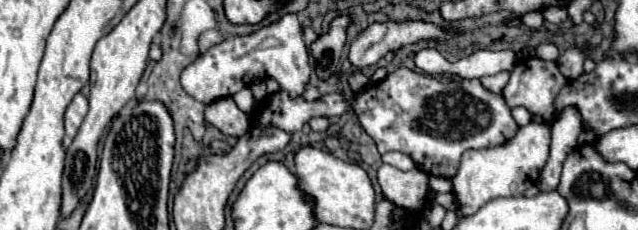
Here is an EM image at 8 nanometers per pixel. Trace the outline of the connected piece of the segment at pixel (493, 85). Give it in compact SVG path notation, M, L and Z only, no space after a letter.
M504 70L504 72L498 72L498 74L494 74L494 76L482 76L480 82L482 82L482 86L484 86L486 90L500 94L502 88L504 88L504 84L508 82L508 76L510 76L510 72Z

